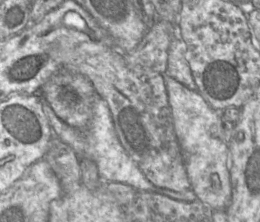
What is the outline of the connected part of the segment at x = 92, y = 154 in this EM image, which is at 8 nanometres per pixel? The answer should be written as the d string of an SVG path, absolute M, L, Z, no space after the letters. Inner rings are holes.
M96 97L93 101L93 117L87 130L81 131L62 121L53 111L51 106L43 100L43 111L49 121L54 136L68 144L79 158L88 158L95 162L99 177L102 181L120 182L132 186L137 191L155 192L166 195L172 199L193 202L197 196L192 189L175 192L159 188L152 184L139 169L137 164L128 155L116 134L111 112L105 100Z

